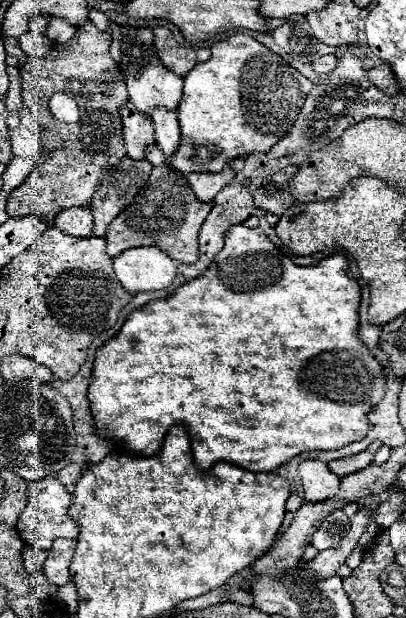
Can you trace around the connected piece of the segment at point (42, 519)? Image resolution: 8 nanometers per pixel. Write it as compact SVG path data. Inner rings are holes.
M46 477L46 479L34 481L28 487L28 497L30 497L30 501L28 501L26 509L20 513L18 523L16 523L16 531L18 531L18 535L20 535L20 539L24 543L48 551L52 547L54 539L58 539L58 537L68 537L68 539L76 539L78 537L80 529L68 517L68 507L72 503L72 495L66 491L66 487L58 479Z

